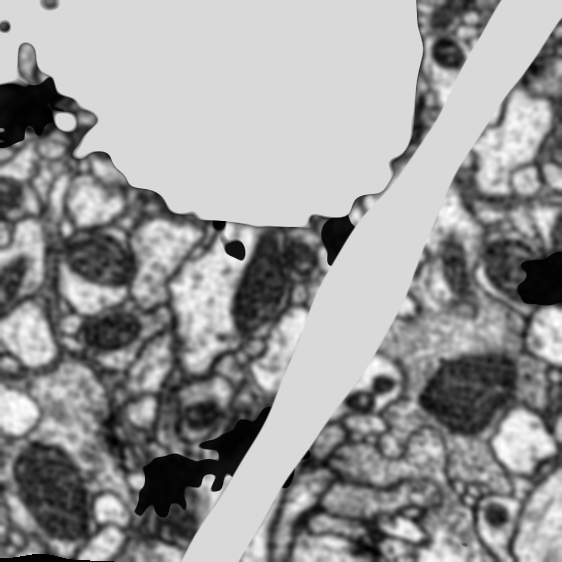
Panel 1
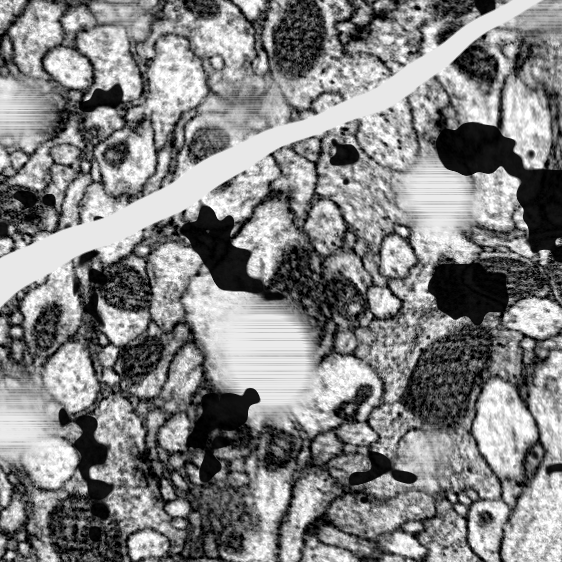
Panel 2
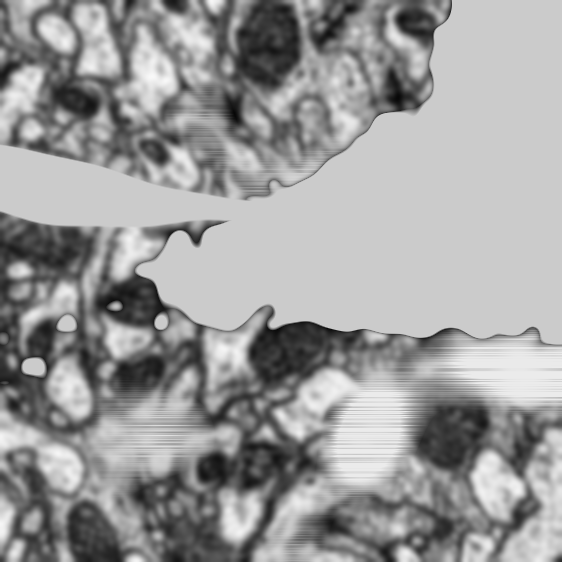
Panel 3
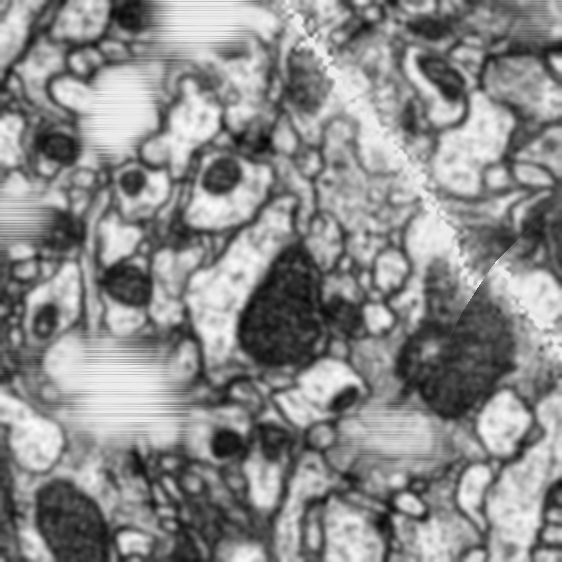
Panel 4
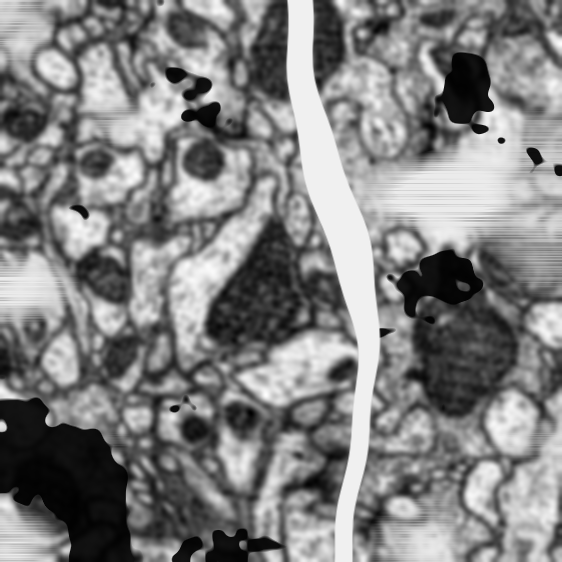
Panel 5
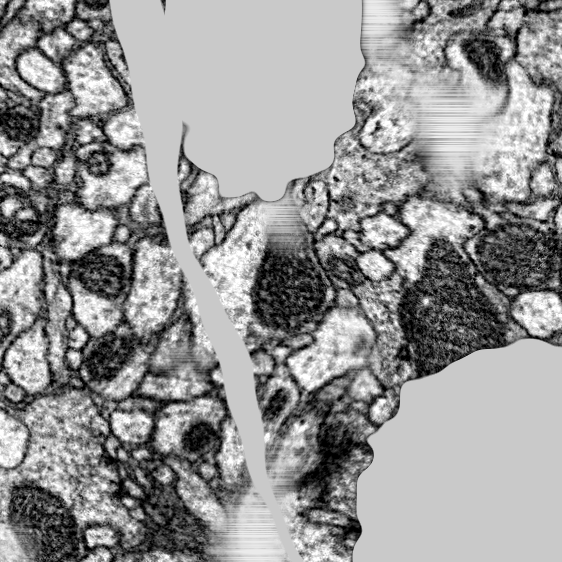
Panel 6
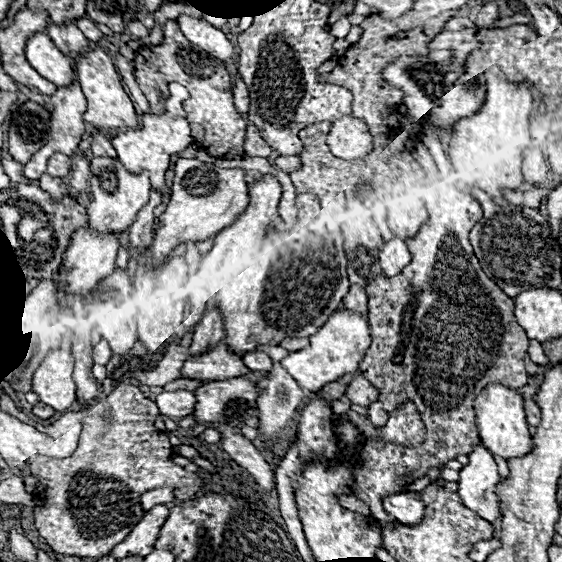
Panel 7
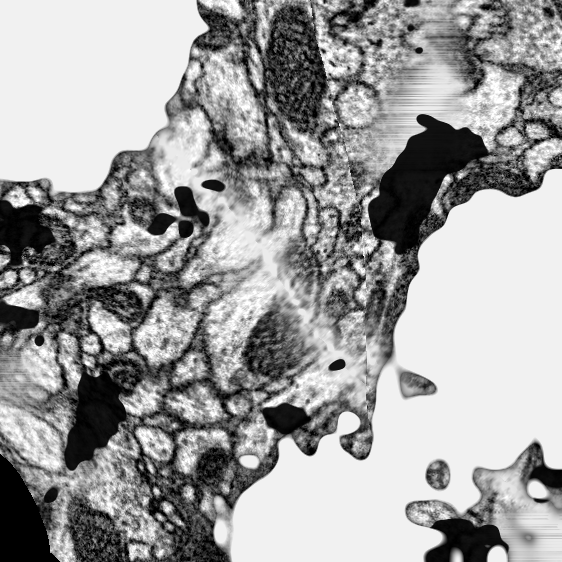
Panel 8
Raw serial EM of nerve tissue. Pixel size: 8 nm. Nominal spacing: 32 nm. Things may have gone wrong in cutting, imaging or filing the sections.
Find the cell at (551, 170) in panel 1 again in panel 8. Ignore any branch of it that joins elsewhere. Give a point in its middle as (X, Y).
(537, 131)

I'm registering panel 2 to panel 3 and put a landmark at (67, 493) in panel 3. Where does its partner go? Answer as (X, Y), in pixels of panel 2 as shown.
(50, 489)

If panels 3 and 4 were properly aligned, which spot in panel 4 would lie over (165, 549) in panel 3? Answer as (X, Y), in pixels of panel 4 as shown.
(178, 526)

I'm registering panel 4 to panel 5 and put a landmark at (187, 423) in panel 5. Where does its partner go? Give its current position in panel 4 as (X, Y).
(217, 438)

